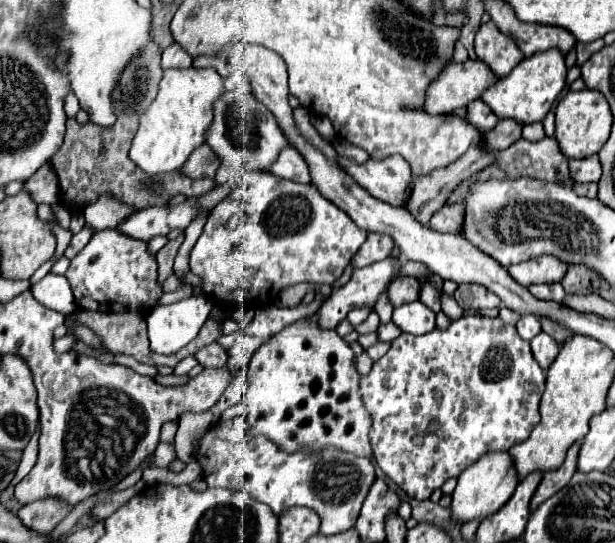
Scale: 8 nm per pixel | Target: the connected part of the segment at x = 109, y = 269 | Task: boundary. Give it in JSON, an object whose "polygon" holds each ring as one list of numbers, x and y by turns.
{"polygon":[[119,230,95,232,89,244,75,258,71,258,63,276,73,290,77,310,147,314,153,306,157,306,163,294,157,284,157,262,155,256,147,252,147,244,125,236]]}

